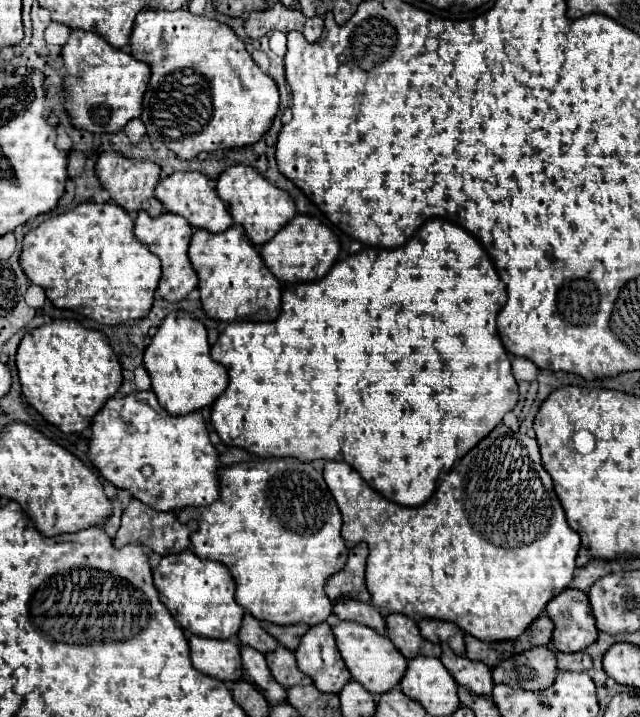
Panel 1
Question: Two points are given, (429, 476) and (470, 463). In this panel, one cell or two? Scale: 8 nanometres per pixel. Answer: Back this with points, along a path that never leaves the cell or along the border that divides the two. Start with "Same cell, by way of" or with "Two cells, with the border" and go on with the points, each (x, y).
Two cells, with the border (425, 504), (435, 493), (440, 479), (447, 472), (450, 472), (453, 466), (483, 439)

